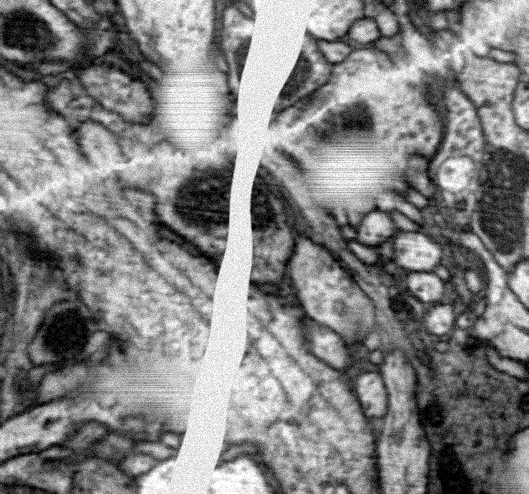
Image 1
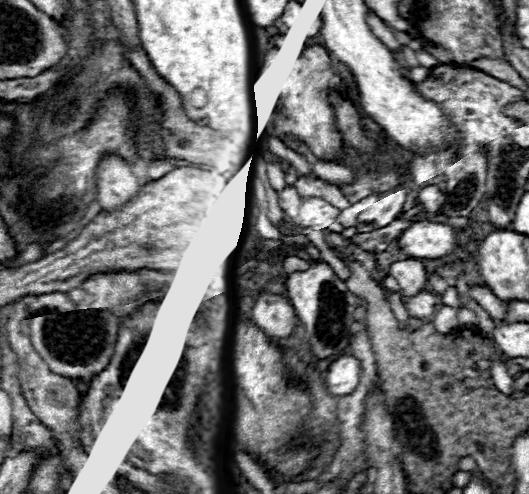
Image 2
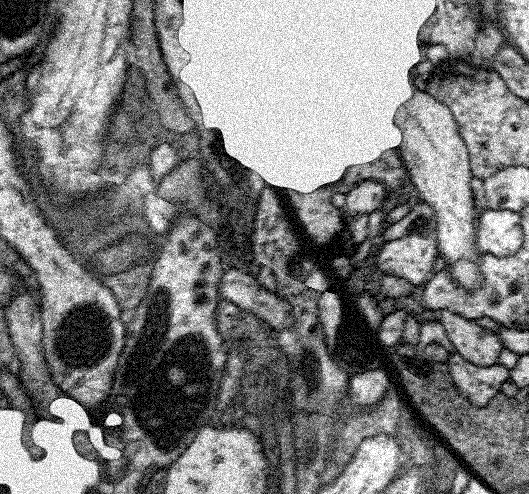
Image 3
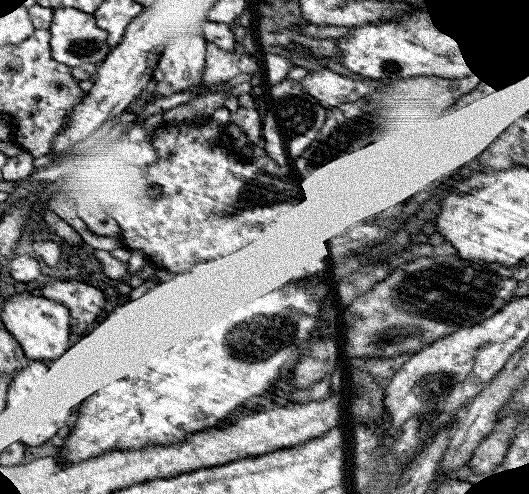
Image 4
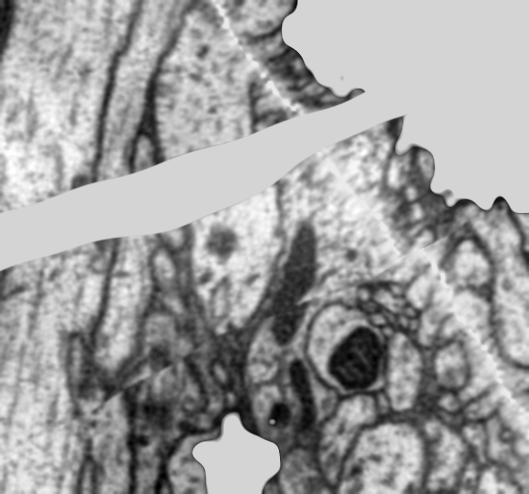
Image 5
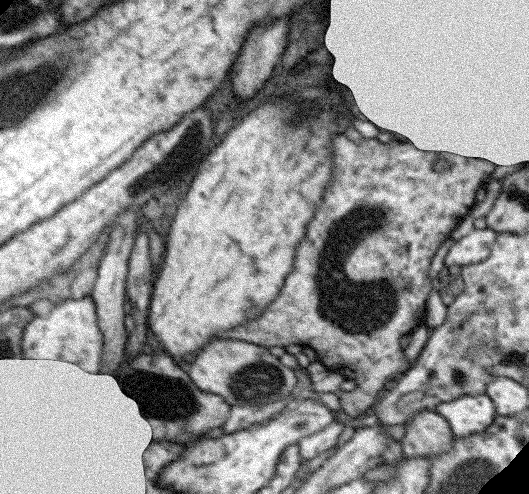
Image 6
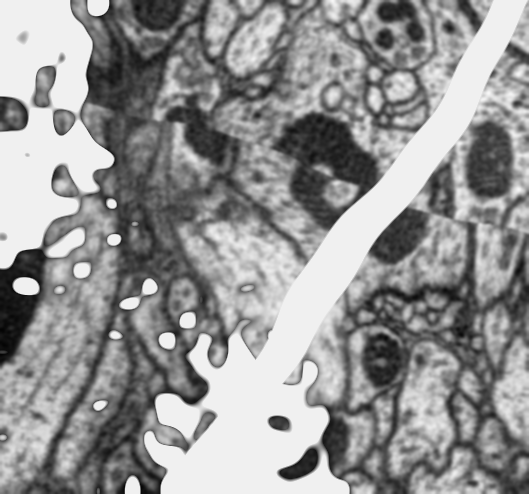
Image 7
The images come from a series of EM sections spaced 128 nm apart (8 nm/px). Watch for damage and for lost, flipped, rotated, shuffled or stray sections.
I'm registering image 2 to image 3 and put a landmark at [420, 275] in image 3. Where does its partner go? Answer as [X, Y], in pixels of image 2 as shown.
[458, 254]

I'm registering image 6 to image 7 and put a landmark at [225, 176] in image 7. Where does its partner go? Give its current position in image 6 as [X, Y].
[283, 190]

